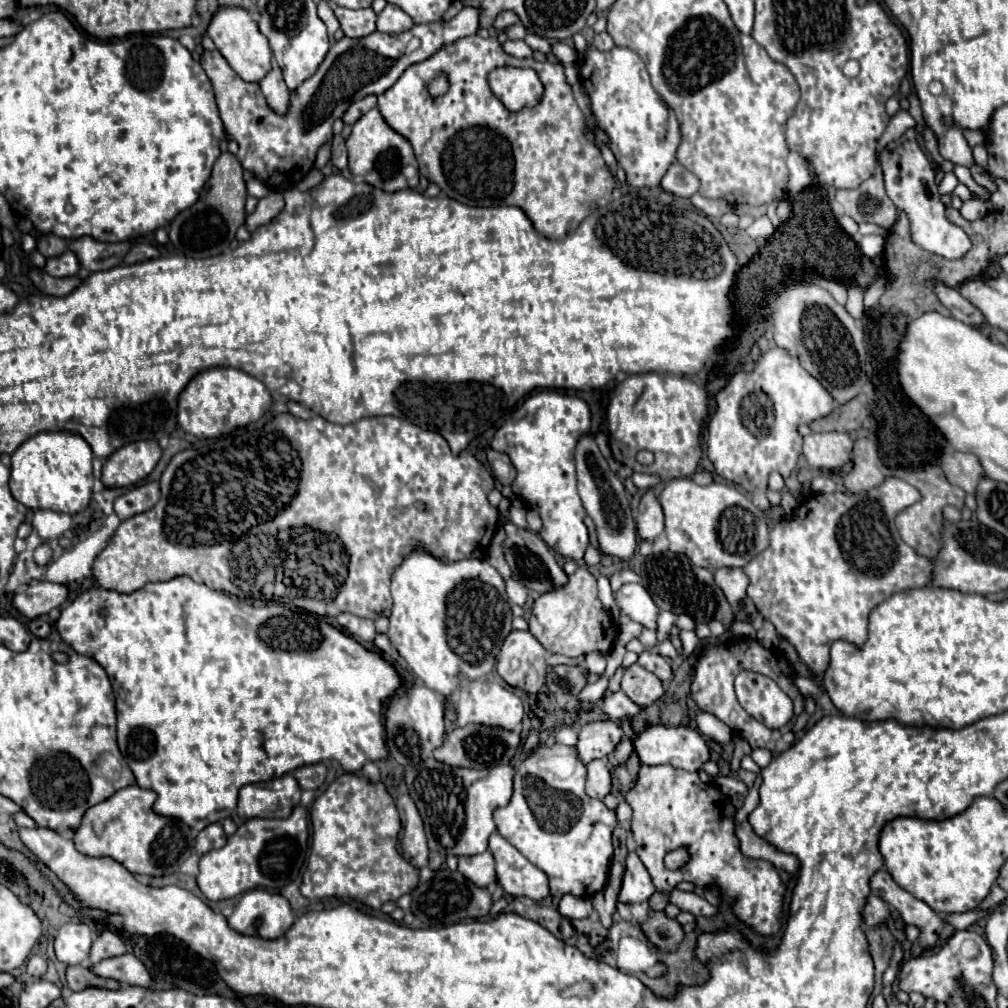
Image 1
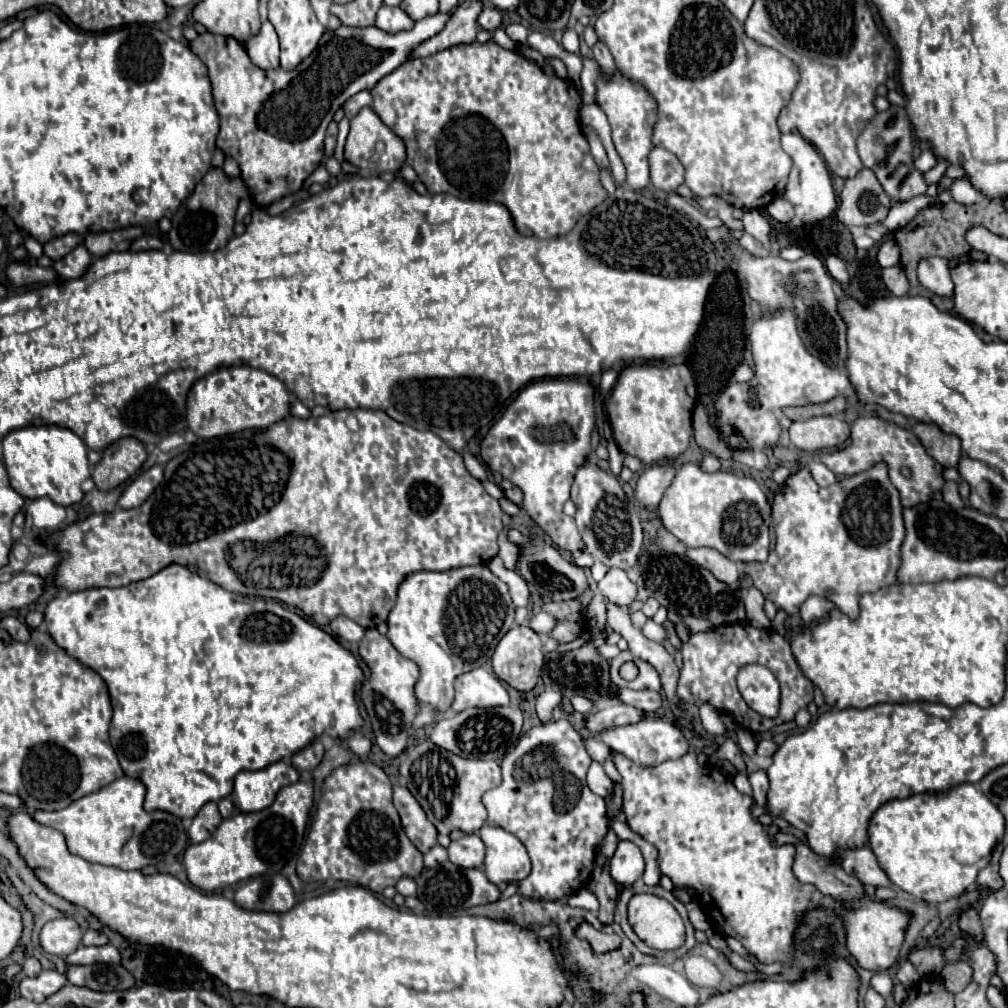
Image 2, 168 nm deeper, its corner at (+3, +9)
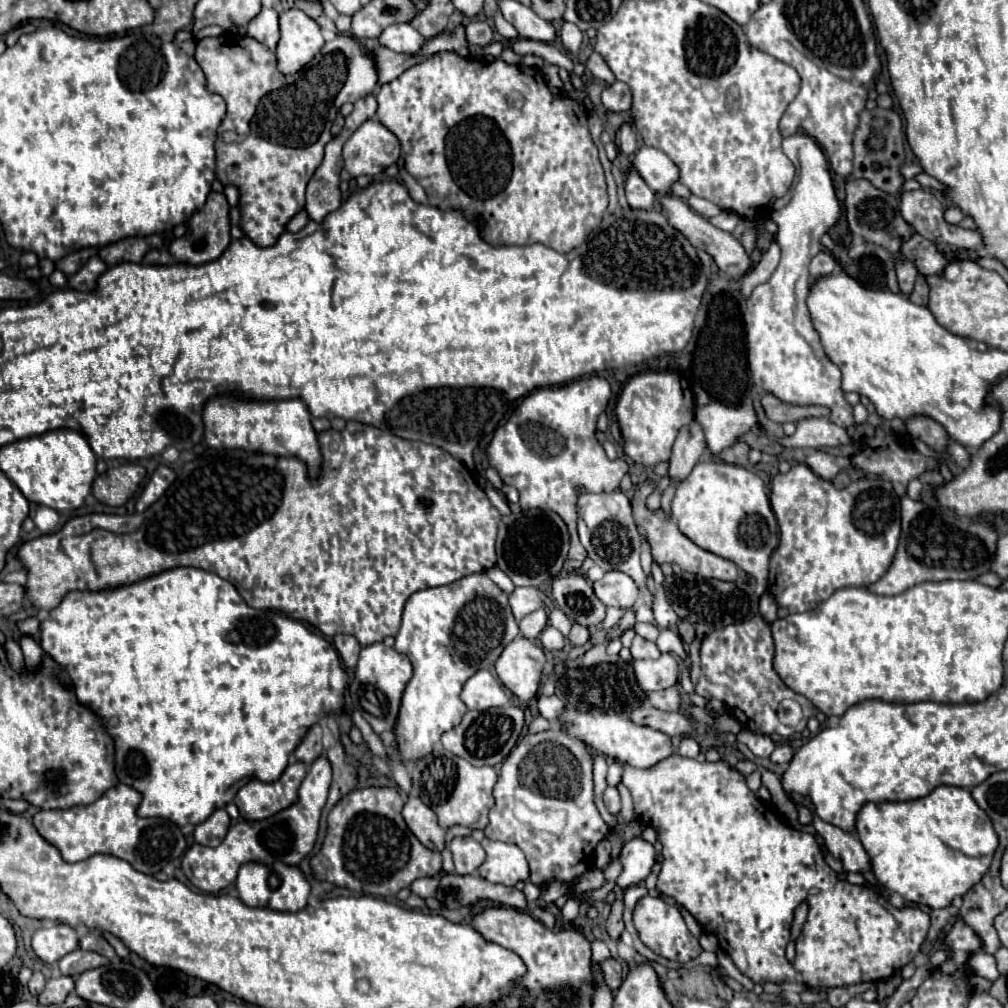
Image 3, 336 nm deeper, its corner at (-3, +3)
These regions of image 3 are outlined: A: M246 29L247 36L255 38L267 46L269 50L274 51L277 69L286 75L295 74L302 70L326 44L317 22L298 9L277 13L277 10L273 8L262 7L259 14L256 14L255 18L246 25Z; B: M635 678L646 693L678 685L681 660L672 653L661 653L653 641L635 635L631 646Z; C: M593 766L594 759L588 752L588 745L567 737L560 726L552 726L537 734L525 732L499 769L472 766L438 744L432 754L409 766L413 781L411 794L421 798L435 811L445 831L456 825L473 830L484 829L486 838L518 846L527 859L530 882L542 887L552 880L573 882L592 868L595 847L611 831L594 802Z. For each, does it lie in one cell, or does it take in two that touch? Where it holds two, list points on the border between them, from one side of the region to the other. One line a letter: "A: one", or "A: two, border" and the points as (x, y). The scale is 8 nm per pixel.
A: two, border (280, 13), (277, 20), (279, 24), (279, 38), (274, 51)
B: two, border (661, 653), (656, 658), (633, 661)
C: two, border (498, 769), (497, 779), (492, 788), (494, 804), (488, 810), (488, 821), (484, 828)

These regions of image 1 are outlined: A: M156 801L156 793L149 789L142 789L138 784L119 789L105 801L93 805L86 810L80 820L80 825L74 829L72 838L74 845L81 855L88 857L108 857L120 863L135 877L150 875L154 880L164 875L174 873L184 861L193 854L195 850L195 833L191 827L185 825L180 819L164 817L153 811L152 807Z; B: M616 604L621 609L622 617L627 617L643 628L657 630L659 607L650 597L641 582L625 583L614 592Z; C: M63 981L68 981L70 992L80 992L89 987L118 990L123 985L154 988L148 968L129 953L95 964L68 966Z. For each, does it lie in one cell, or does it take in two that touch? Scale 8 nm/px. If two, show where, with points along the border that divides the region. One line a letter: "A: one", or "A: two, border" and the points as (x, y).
A: one
B: one
C: two, border (88, 965), (99, 976), (115, 979), (121, 985)

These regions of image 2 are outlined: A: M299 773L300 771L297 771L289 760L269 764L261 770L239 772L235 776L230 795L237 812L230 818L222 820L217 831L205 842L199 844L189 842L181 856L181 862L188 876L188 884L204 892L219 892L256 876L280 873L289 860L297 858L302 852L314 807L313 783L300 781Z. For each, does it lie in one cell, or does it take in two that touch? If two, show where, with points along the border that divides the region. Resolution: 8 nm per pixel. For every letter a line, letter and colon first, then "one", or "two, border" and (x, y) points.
A: two, border (299, 781), (297, 780), (294, 783), (285, 785), (268, 806), (258, 811), (237, 812)

